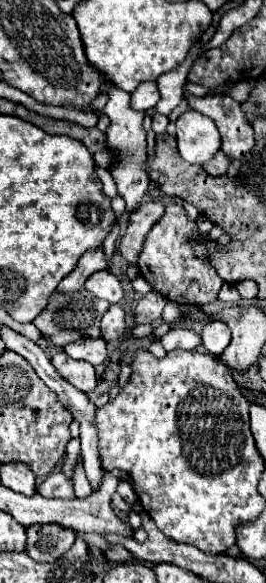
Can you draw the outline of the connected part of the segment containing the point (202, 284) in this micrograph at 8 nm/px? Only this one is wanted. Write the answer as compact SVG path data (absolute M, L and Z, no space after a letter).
M169 205L165 209L165 215L161 217L161 221L157 221L157 225L153 225L153 229L149 231L141 257L137 261L141 275L147 279L147 283L161 293L165 299L177 303L177 305L195 305L195 307L203 307L207 303L213 303L217 299L219 289L223 287L221 277L215 273L215 269L209 265L209 261L199 261L193 255L193 243L189 243L189 239L193 237L205 237L201 233L197 233L197 225L195 221L191 221L185 215L185 209L181 205Z

